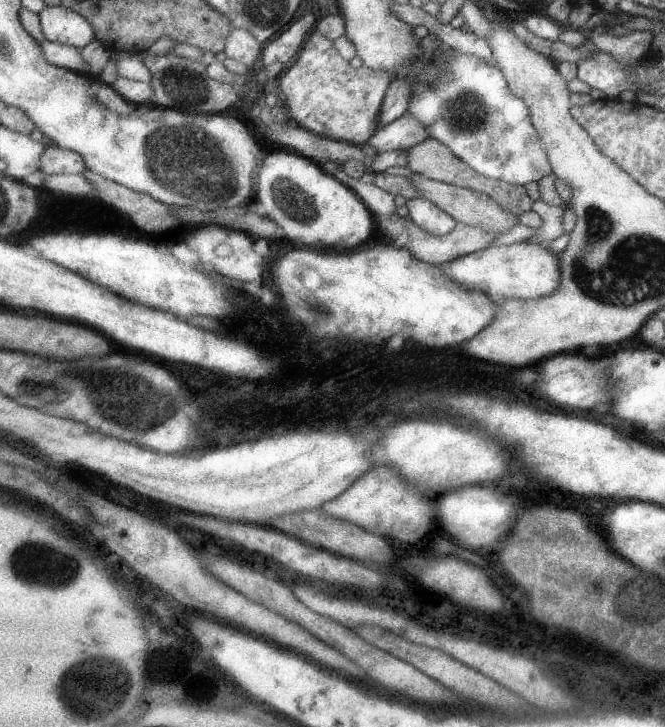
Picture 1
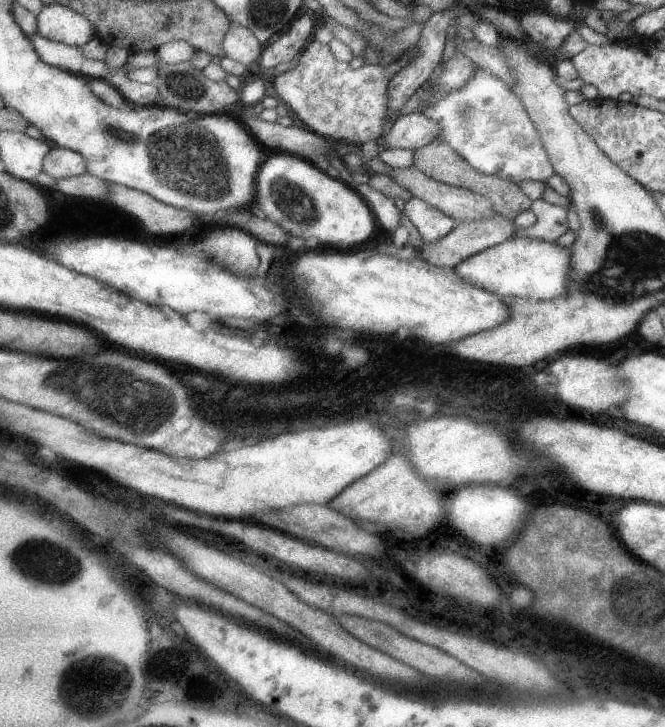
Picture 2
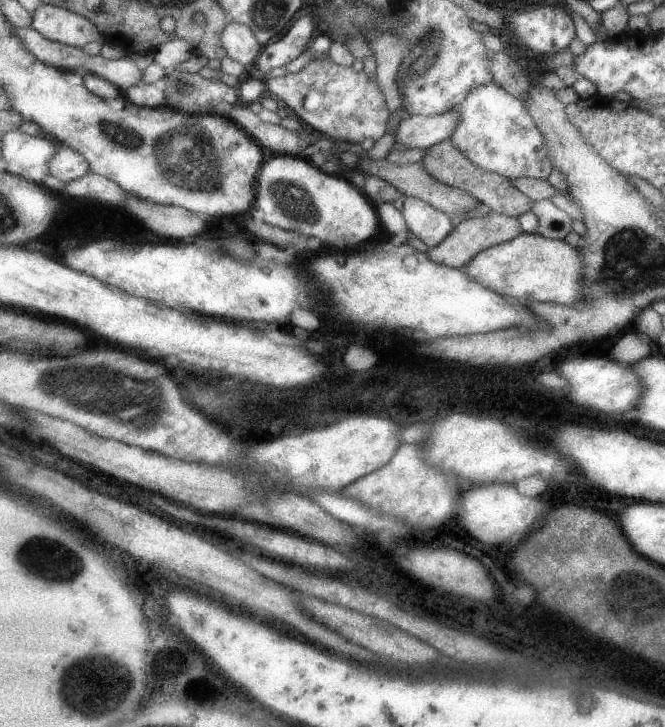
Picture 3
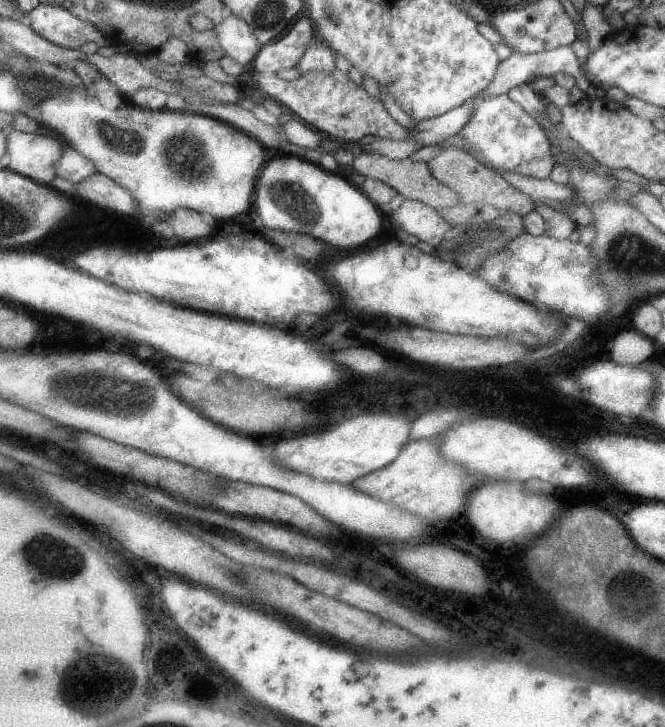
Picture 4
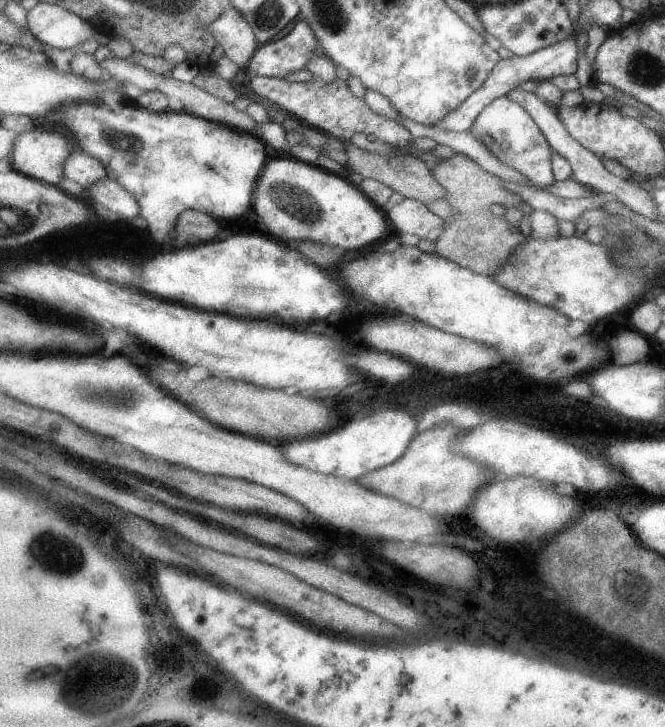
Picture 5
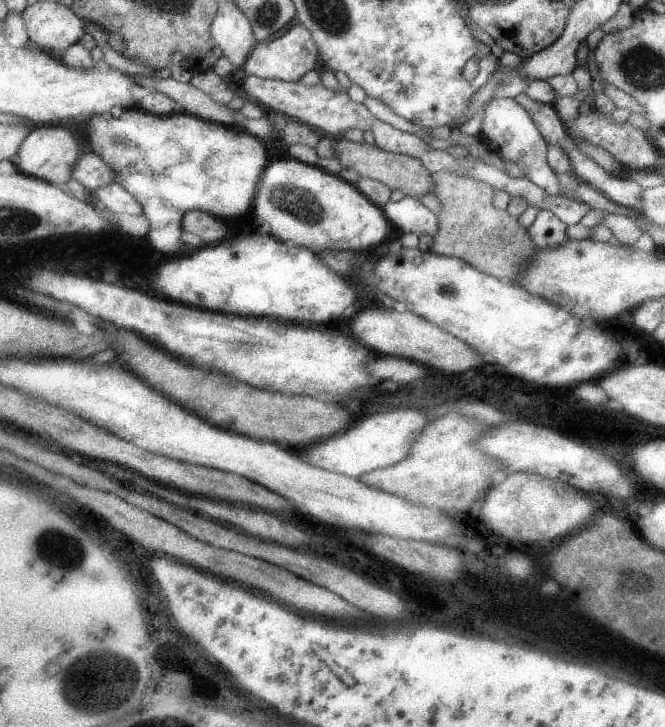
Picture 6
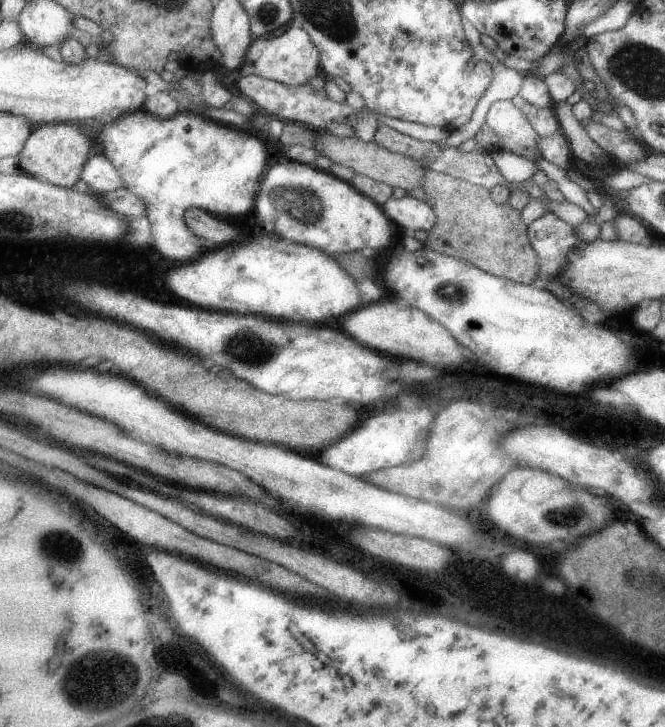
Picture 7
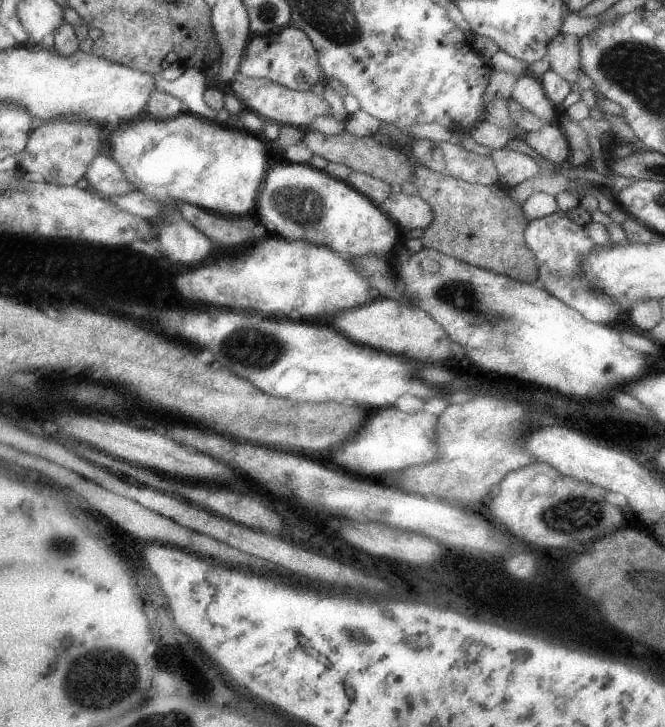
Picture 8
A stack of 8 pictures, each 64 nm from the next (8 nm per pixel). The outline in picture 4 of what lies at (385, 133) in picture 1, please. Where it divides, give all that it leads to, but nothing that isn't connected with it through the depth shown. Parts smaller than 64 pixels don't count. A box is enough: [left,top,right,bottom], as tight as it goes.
[409,97,475,147]

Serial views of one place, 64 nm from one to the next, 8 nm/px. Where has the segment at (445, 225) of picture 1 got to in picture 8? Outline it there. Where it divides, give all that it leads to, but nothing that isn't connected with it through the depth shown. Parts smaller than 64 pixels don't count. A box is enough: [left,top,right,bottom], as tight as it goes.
[380,192,435,233]

